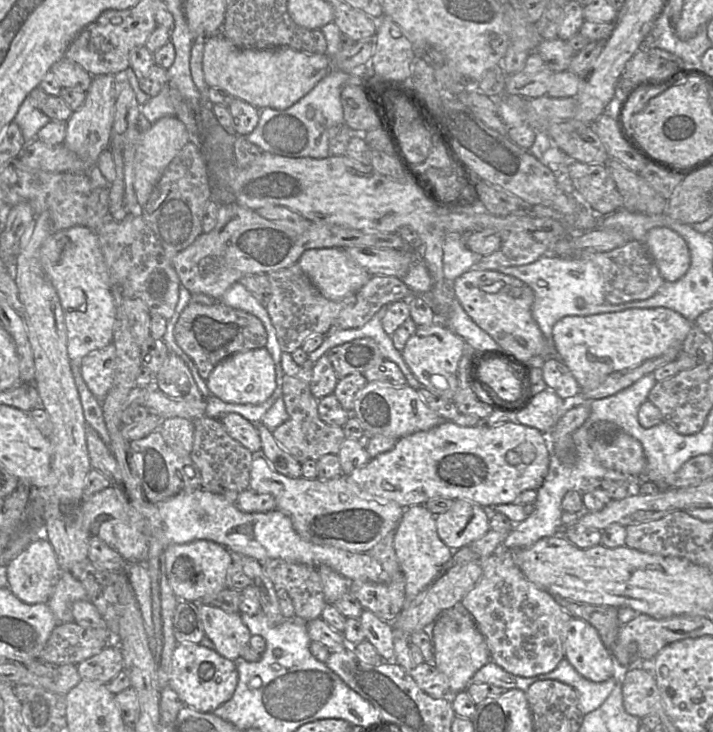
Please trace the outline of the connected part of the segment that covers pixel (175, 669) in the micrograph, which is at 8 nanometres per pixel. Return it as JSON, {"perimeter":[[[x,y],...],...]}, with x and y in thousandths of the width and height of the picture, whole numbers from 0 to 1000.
{"perimeter":[[[268,877],[250,878],[240,902],[236,939],[243,941],[259,966],[281,973],[299,973],[323,956],[334,934],[331,906],[300,887]]]}

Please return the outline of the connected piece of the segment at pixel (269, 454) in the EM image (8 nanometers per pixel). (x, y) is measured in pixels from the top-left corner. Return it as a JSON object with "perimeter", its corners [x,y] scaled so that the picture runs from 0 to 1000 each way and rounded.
{"perimeter":[[[355,578],[362,583],[366,600],[365,622],[390,646],[405,653],[424,653],[422,633],[397,615],[383,597],[380,589],[366,578]]]}

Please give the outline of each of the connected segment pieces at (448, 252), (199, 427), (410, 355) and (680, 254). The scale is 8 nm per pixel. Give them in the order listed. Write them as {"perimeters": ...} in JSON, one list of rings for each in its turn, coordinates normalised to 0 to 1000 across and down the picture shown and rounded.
{"perimeters":[[[[628,318],[621,335],[621,373],[627,384],[635,385],[652,372],[663,367],[673,352],[656,340],[649,320]]],[[[288,567],[269,574],[272,582],[271,611],[265,626],[282,646],[282,667],[330,687],[335,675],[349,668],[351,643],[356,620],[328,601],[309,574]]],[[[621,440],[589,445],[564,478],[564,488],[586,520],[606,537],[637,545],[642,531],[642,497],[656,470]]],[[[935,310],[910,314],[902,332],[919,357],[931,385],[955,381],[968,365],[968,346],[961,328]]]]}

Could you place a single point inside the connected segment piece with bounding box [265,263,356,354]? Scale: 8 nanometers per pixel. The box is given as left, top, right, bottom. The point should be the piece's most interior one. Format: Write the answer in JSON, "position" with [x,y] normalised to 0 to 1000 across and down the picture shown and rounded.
{"position":[417,423]}

